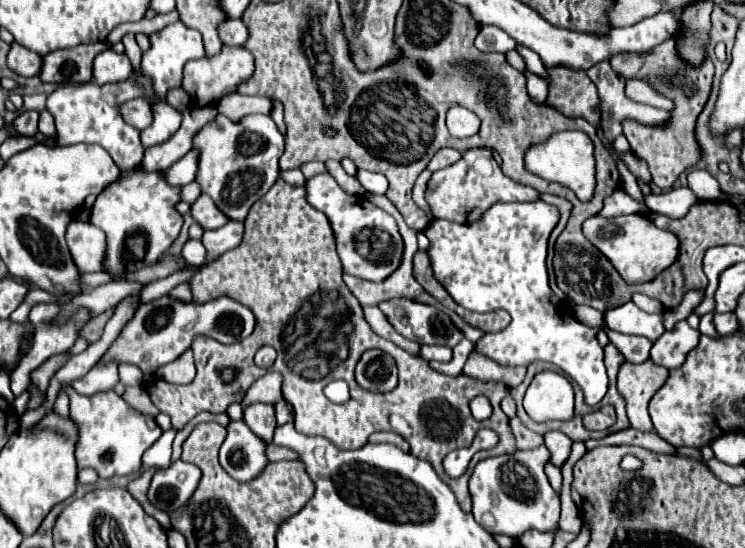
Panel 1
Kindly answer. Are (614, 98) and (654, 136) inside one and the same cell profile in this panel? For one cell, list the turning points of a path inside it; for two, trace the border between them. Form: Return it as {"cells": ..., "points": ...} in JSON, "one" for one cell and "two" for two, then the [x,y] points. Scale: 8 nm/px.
{"cells":"two","points":[[623,134],[625,120],[636,120],[647,126],[662,126],[671,118],[671,112]]}

